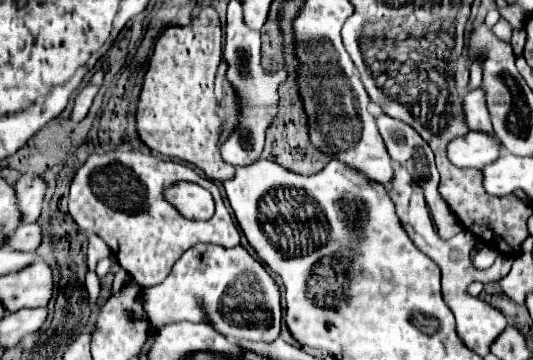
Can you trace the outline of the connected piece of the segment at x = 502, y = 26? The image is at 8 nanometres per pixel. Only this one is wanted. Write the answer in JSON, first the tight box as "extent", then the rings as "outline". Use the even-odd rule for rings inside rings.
{"extent":[493,19,513,43],"outline":[[[499,19],[499,21],[497,21],[497,25],[493,27],[493,33],[495,33],[495,37],[497,37],[497,39],[501,39],[501,41],[509,43],[509,41],[511,41],[513,27],[511,27],[511,23],[509,23],[507,19]]]}

